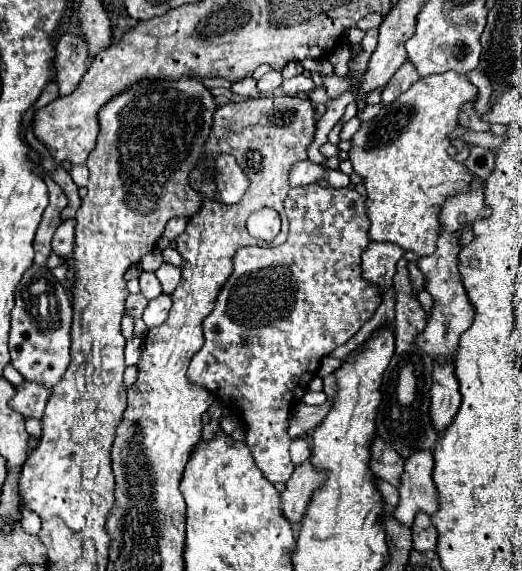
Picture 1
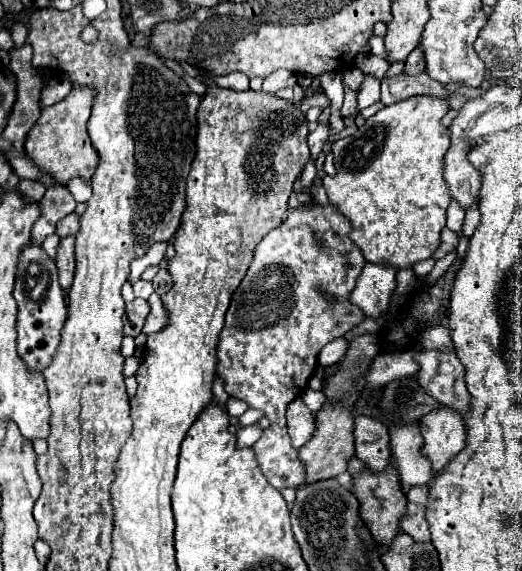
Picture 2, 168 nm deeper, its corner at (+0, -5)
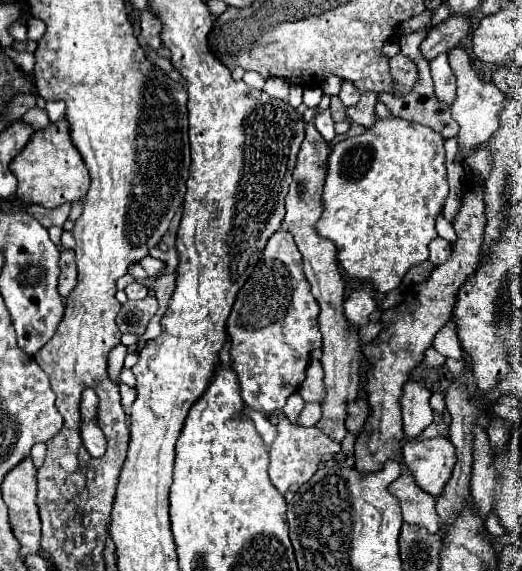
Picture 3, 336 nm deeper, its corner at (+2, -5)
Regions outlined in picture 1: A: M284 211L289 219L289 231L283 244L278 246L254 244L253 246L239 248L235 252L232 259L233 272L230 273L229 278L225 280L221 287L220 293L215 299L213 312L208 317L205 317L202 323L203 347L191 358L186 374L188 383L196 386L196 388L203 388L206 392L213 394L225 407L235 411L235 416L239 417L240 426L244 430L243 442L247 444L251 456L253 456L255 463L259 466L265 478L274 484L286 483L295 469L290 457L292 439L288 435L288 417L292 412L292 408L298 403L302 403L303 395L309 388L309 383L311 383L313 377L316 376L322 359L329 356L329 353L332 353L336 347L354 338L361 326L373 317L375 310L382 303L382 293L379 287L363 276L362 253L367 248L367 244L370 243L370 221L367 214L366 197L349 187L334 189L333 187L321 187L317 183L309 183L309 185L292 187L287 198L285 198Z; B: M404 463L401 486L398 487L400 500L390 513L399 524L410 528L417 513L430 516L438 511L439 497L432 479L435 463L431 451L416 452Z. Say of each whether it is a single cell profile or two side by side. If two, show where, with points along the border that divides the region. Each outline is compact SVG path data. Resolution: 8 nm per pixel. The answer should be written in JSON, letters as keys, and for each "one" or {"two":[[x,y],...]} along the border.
{"A":"one","B":"one"}

